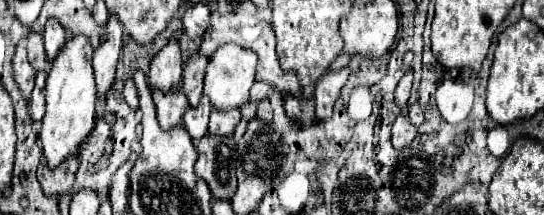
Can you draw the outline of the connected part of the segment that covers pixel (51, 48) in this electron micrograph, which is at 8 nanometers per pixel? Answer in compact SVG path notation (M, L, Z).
M50 18L46 22L46 30L44 30L44 44L46 44L46 54L48 54L48 62L52 62L52 58L60 52L60 46L66 40L66 34L62 30L62 26L58 24L58 20Z

